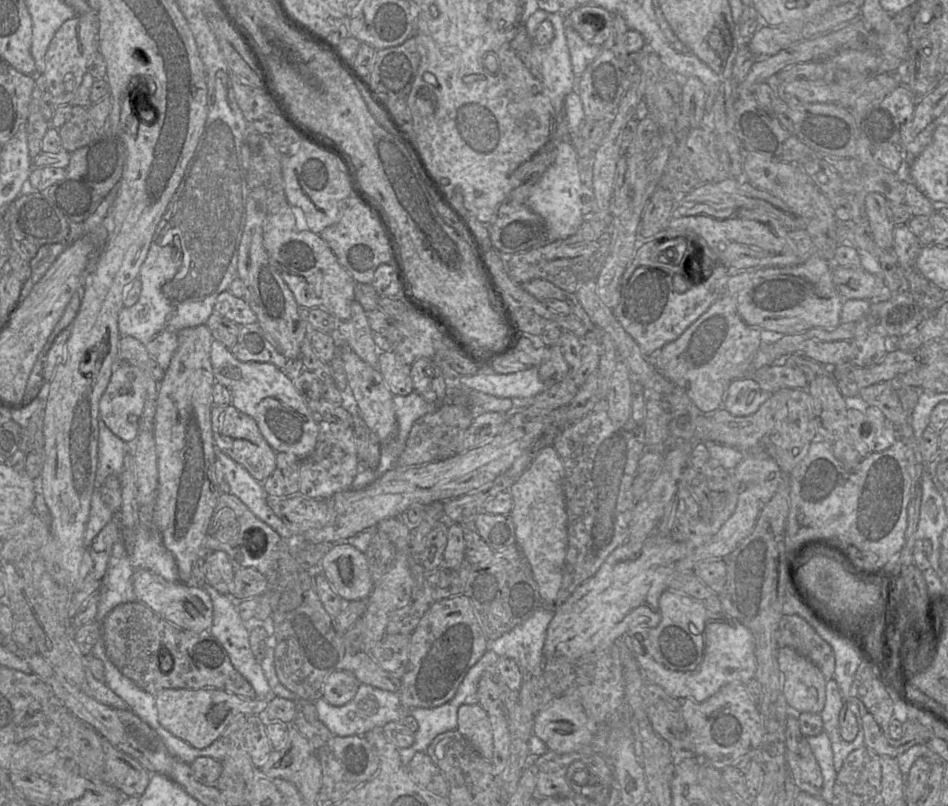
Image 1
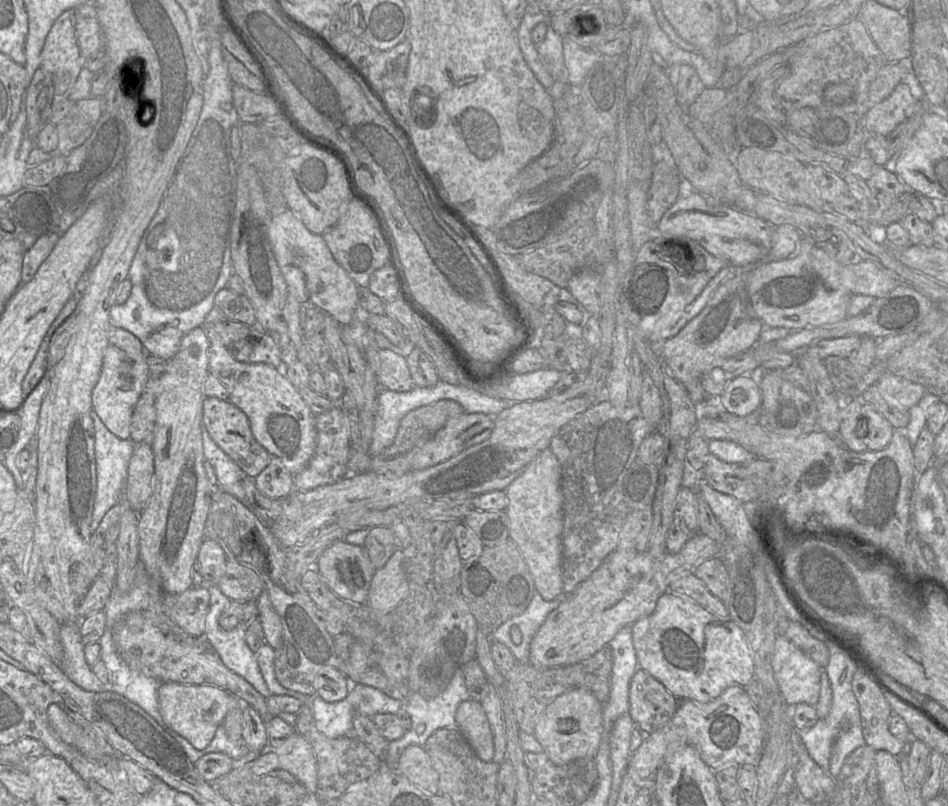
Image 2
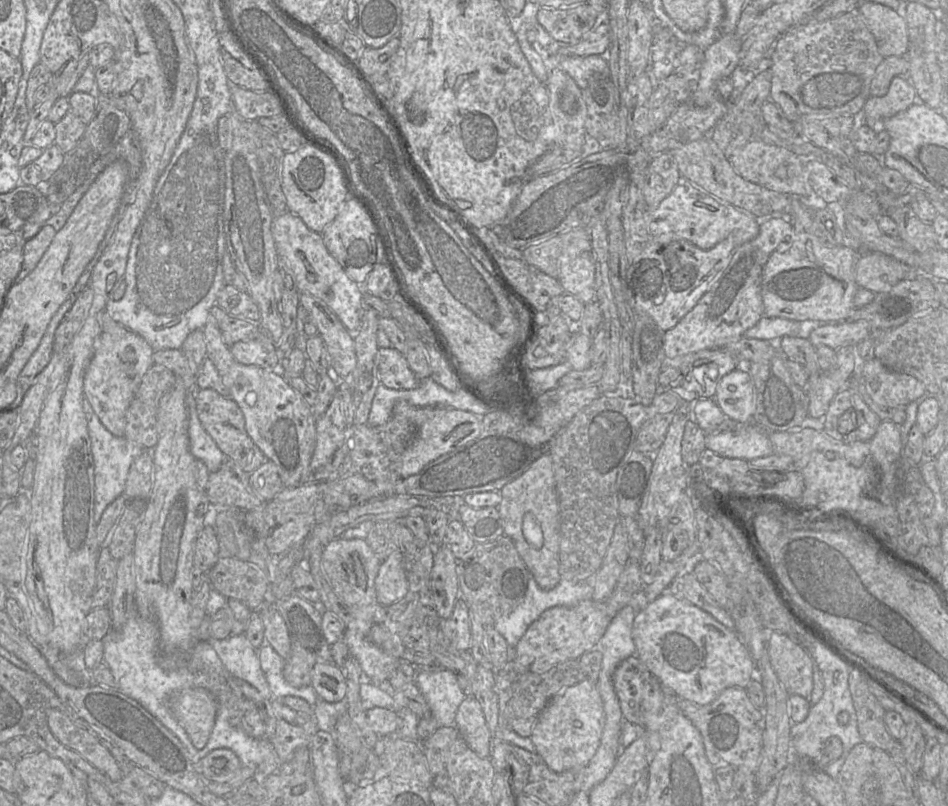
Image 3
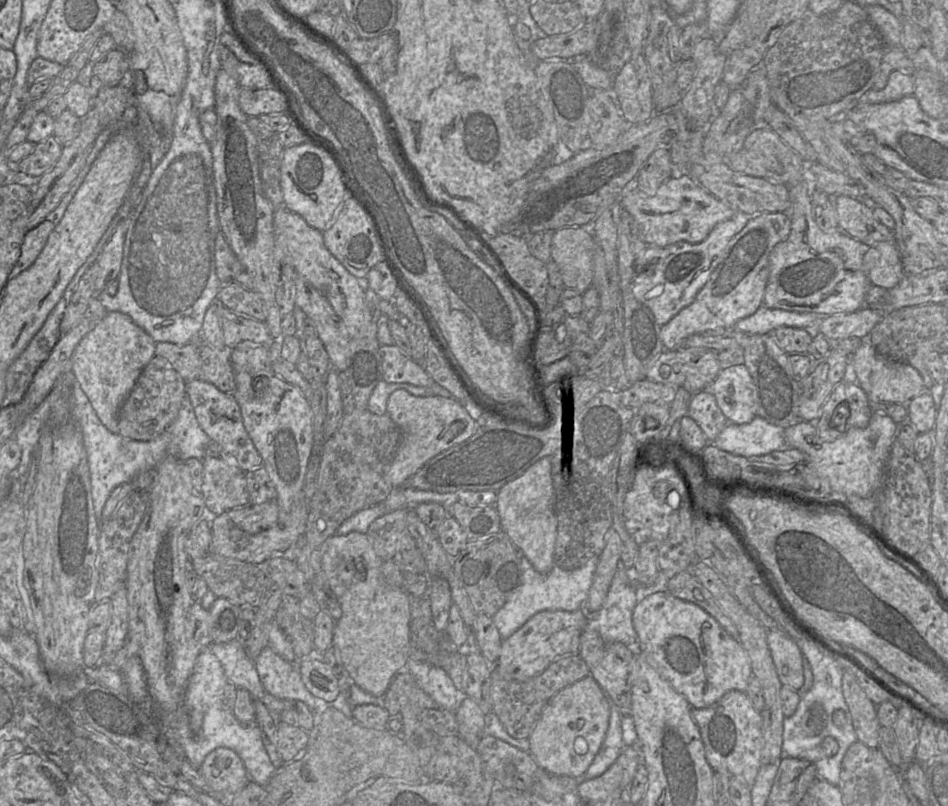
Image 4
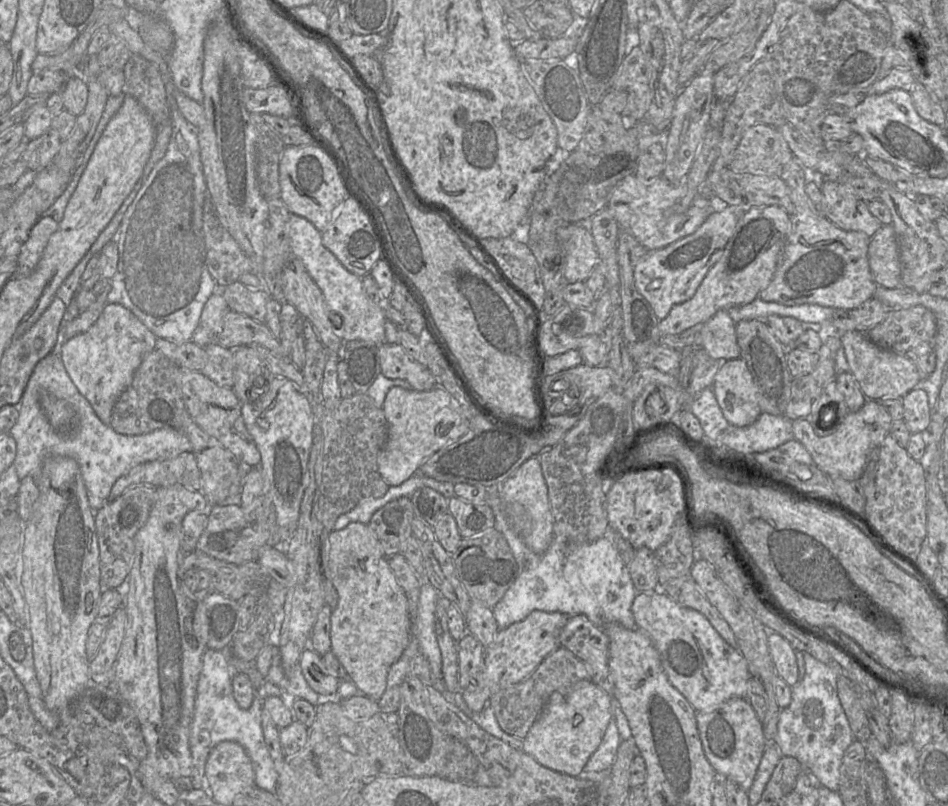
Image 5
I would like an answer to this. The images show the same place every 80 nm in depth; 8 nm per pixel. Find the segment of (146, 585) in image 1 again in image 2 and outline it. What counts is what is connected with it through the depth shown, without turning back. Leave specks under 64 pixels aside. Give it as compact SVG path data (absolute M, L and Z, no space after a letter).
M191 587L181 594L163 594L162 611L180 629L204 637L210 594L206 587Z

